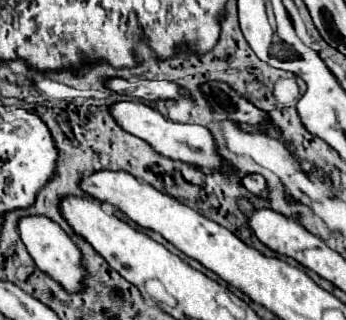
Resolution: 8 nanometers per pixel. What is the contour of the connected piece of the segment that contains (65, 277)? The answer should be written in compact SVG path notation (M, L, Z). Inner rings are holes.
M23 216L19 220L19 232L21 232L21 240L27 246L31 258L35 260L35 264L43 272L47 272L49 276L53 276L69 292L81 290L81 278L85 276L85 270L79 266L81 252L71 242L71 238L61 230L59 224L55 224L53 220L45 218L45 216Z

